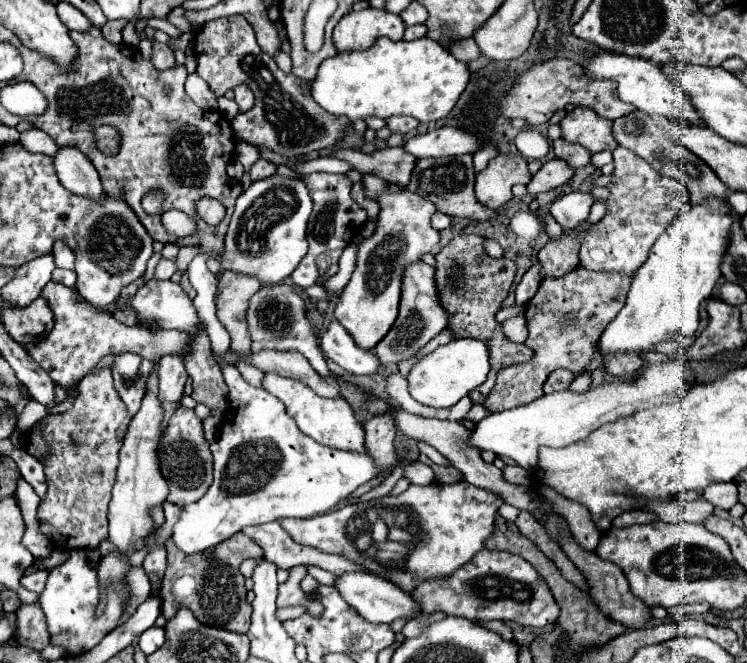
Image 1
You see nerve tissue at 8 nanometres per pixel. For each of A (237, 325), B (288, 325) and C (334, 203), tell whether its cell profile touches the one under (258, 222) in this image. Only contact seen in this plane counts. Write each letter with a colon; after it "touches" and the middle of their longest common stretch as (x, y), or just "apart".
A: touches (243, 274)
B: touches (274, 283)
C: touches (306, 225)

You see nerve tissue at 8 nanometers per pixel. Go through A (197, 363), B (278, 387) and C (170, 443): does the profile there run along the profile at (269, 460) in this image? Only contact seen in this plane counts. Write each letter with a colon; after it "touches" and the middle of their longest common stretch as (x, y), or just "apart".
A: touches (227, 402)
B: touches (302, 431)
C: touches (211, 482)

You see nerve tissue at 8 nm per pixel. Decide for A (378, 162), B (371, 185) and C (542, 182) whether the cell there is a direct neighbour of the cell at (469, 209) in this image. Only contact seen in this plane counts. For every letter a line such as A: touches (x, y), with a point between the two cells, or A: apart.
A: touches (411, 172)
B: touches (422, 197)
C: apart

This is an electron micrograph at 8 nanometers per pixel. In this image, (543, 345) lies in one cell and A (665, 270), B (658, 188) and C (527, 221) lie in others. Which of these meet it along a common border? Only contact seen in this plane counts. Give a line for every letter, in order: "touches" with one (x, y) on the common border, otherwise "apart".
A: touches (618, 311)
B: touches (605, 271)
C: apart

